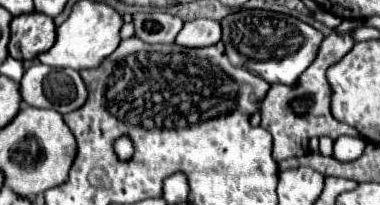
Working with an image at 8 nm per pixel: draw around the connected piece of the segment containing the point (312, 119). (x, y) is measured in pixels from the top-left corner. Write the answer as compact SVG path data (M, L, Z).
M332 32L330 36L326 36L320 44L320 50L314 58L314 62L308 66L308 70L304 70L304 74L296 80L294 86L282 86L282 84L272 84L268 94L262 98L260 102L260 116L262 116L262 128L266 128L272 136L274 136L274 148L272 148L272 158L276 162L292 158L292 156L304 156L308 154L308 140L312 136L332 136L338 138L340 134L348 134L348 136L360 136L356 134L356 130L352 130L350 126L344 126L340 122L336 122L328 110L328 102L330 102L330 86L324 78L324 70L332 64L338 62L350 48L352 48L354 40L350 38L350 34L338 36L336 32Z

